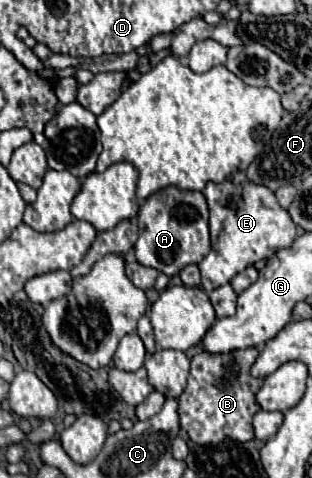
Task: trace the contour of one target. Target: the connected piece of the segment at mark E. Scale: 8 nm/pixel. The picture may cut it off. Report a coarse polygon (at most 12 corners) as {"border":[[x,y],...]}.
{"border":[[209,183],[207,293],[289,247],[291,215],[255,183]]}

